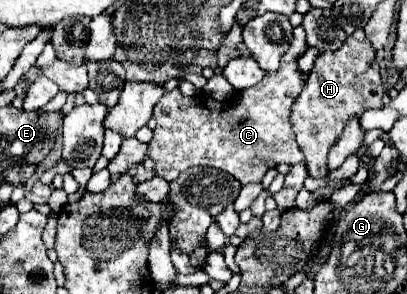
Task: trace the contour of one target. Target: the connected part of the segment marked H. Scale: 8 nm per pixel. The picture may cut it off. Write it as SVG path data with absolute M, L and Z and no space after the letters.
M358 28L352 36L348 36L338 50L318 54L310 78L300 96L296 98L290 116L296 132L296 142L306 156L308 174L312 178L328 176L326 158L330 148L340 138L344 126L354 116L360 118L366 110L384 106L382 96L384 86L380 78L380 66L376 64L376 52L362 28Z

